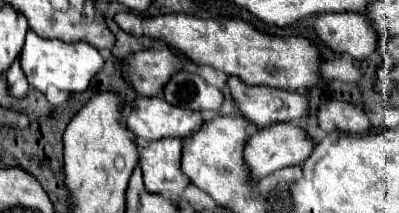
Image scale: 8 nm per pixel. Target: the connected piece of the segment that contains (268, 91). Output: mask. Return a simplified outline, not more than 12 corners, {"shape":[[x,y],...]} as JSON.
{"shape":[[227,78],[239,114],[257,128],[299,122],[307,98]]}

